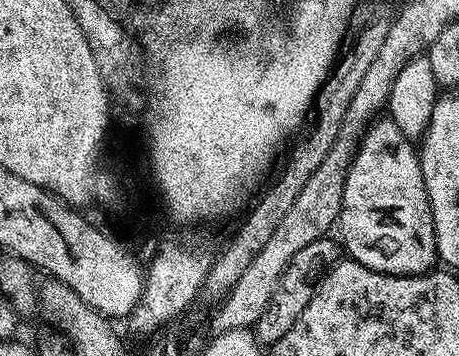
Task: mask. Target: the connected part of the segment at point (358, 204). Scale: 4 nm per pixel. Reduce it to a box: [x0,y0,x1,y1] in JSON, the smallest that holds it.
[337,118,437,276]

